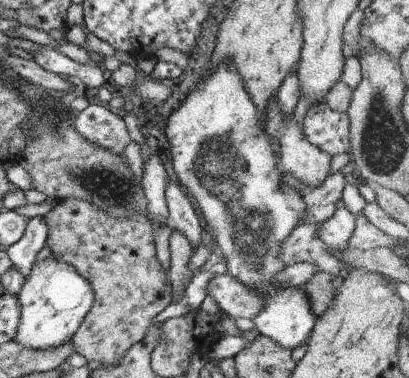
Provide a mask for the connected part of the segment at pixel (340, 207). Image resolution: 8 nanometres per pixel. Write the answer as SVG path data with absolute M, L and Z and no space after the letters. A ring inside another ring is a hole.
M339 199L335 212L325 222L317 226L316 235L325 246L334 250L347 248L347 241L354 229L354 215L349 213Z

